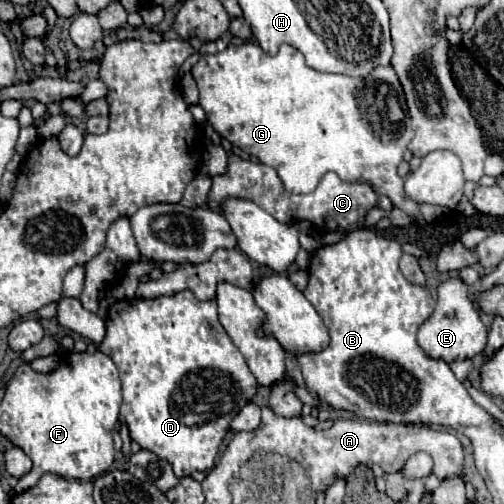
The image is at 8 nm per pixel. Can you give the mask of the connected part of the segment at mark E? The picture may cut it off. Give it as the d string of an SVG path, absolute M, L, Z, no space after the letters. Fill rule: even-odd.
M458 277L440 283L436 309L430 319L426 319L426 323L422 323L422 327L418 329L418 345L426 351L426 355L430 355L432 359L442 359L446 363L472 359L474 355L484 351L486 339L488 331L468 297L468 285Z

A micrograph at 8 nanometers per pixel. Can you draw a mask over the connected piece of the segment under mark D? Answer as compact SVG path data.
M192 291L156 299L120 299L108 307L106 337L100 343L100 351L110 355L120 371L124 391L120 417L126 421L132 441L166 459L178 477L194 471L210 471L228 435L230 421L258 389L258 381L250 373L242 353L218 323L216 299L198 301Z

